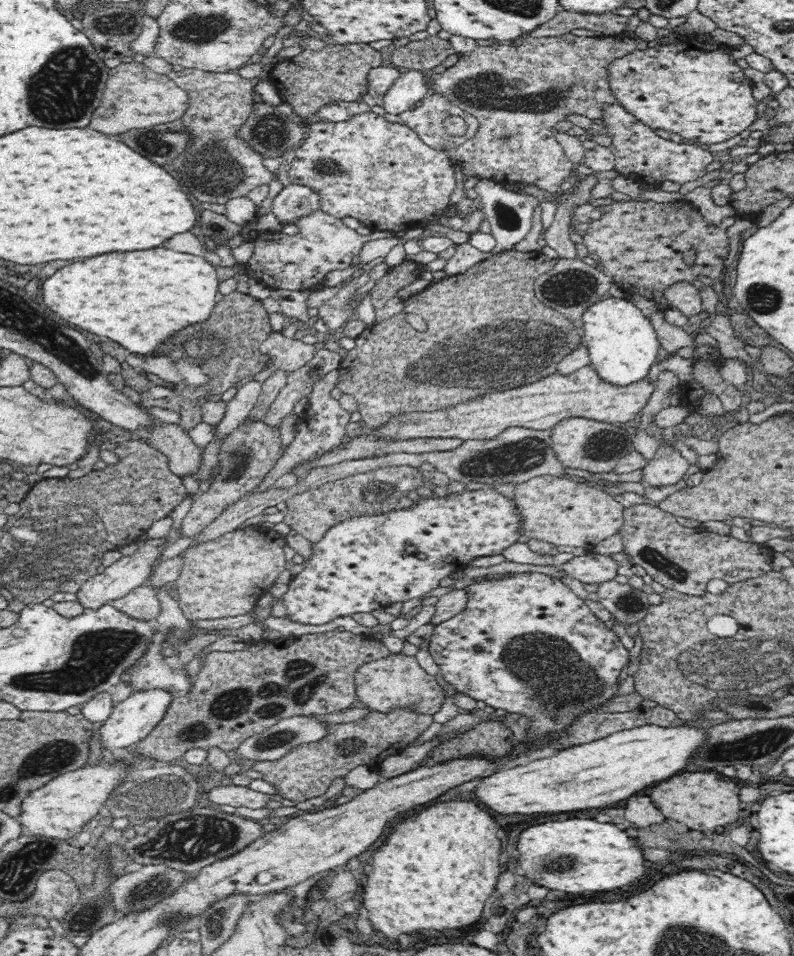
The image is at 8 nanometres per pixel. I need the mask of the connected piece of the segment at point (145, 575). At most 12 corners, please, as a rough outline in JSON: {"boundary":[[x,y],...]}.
{"boundary":[[165,538],[146,539],[83,580],[75,594],[98,610],[147,584]]}

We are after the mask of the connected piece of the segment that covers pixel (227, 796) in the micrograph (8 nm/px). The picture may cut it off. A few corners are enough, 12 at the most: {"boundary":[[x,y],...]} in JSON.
{"boundary":[[238,785],[207,792],[215,807],[266,808],[268,794]]}

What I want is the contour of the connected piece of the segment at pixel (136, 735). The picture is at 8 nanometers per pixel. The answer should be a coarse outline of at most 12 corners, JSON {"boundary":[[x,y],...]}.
{"boundary":[[132,692],[100,728],[111,756],[146,738],[174,695]]}

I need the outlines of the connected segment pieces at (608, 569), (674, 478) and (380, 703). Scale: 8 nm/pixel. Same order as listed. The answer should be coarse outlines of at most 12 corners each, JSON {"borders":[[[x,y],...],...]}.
{"borders":[[[586,551],[562,566],[567,580],[602,584],[619,563]],[[662,445],[643,468],[643,483],[683,482],[688,461]],[[392,653],[358,667],[370,710],[433,716],[446,701],[416,657]]]}

